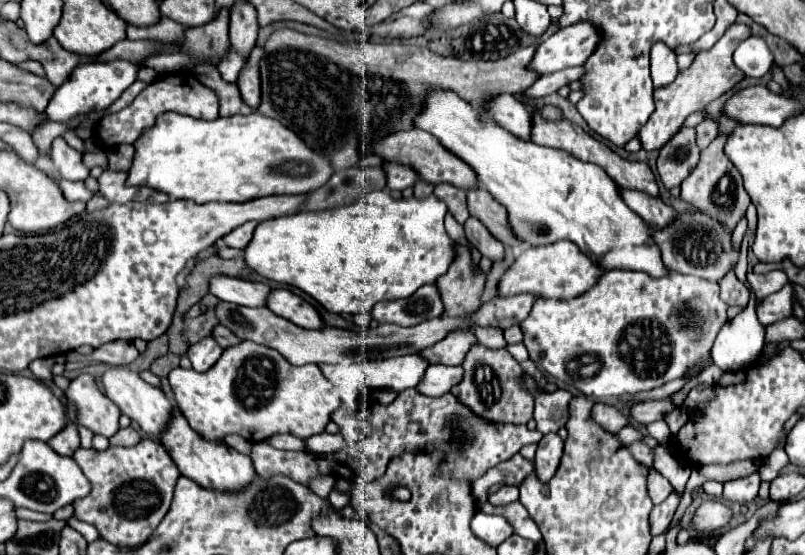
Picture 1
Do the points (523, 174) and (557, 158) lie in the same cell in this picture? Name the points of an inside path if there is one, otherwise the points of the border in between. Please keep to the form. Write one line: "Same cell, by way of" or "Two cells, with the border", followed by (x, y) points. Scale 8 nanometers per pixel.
Same cell, by way of (538, 162)

